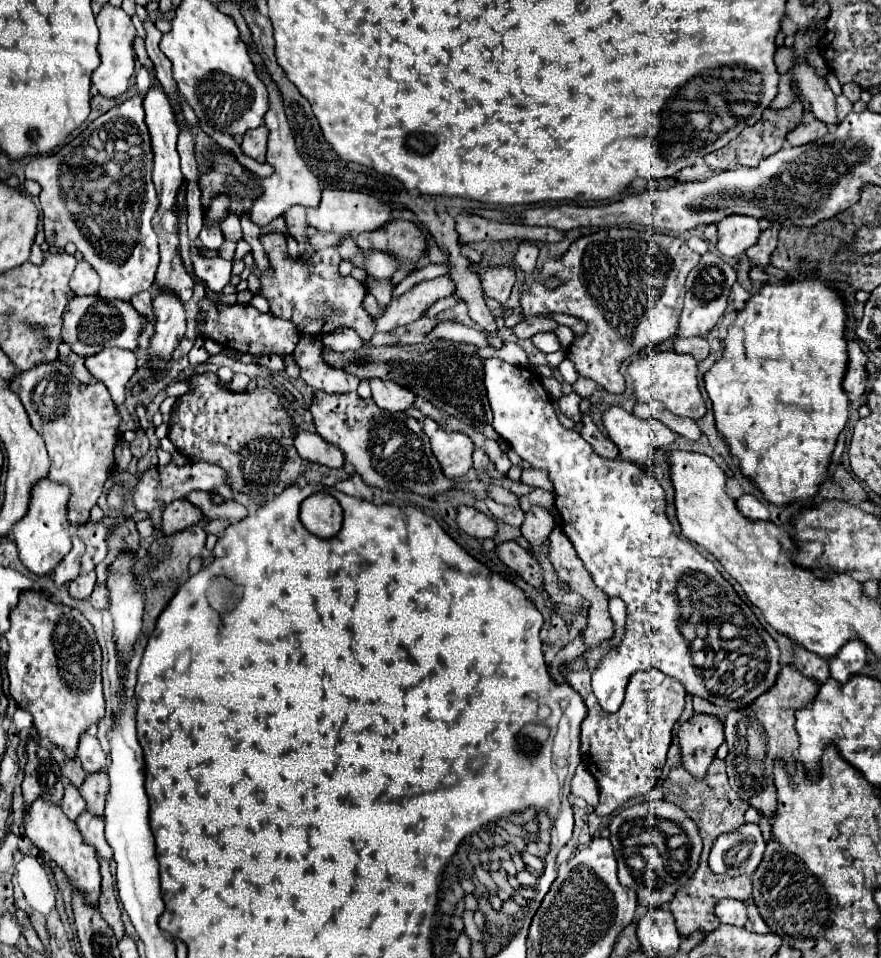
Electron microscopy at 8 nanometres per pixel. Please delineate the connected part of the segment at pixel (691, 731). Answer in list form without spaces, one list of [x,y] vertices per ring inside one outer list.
[[[695,714],[679,728],[681,762],[691,776],[703,780],[717,748],[725,742],[723,724],[709,714]]]

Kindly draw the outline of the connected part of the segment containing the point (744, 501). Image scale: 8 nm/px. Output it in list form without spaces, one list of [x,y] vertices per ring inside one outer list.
[[[743,494],[737,500],[737,508],[749,520],[769,520],[769,510],[751,494]]]

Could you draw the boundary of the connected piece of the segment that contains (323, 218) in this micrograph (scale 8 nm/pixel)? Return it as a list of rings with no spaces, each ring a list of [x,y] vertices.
[[[325,190],[321,196],[321,204],[317,208],[307,210],[307,224],[317,228],[319,232],[335,232],[335,234],[361,234],[383,228],[383,224],[391,222],[393,206],[381,202],[375,196],[347,190]]]

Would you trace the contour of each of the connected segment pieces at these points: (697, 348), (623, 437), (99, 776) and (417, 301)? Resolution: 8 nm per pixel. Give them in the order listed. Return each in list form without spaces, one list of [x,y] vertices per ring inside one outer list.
[[[677,338],[675,352],[677,354],[691,354],[697,362],[703,362],[709,354],[709,342],[705,338]]]
[[[609,408],[603,414],[603,424],[609,438],[617,444],[621,460],[643,468],[653,466],[653,456],[659,448],[675,442],[675,434],[661,422],[641,420],[623,408]]]
[[[101,770],[101,772],[89,774],[89,776],[85,778],[85,782],[81,784],[79,792],[81,792],[81,796],[83,796],[85,802],[87,802],[87,810],[89,810],[93,816],[97,816],[97,818],[105,818],[103,808],[105,808],[105,800],[107,800],[107,792],[109,792],[107,772]]]
[[[451,276],[423,280],[405,294],[401,294],[399,298],[391,300],[387,312],[381,318],[375,318],[375,328],[377,332],[391,332],[397,326],[411,324],[419,320],[437,300],[453,294],[455,294],[455,282],[451,280]]]

